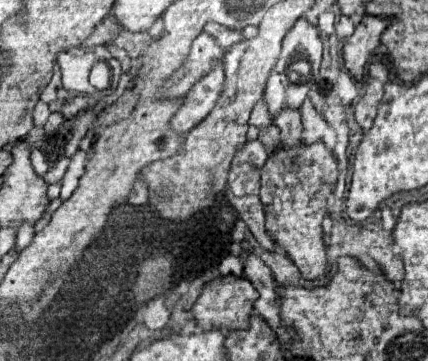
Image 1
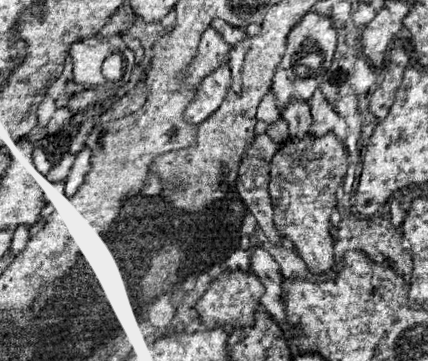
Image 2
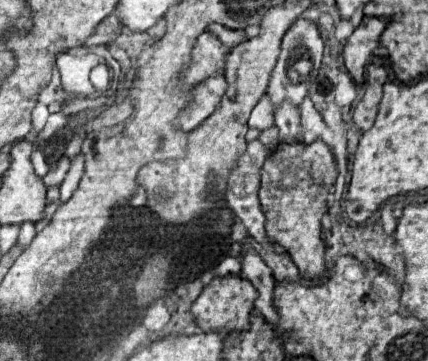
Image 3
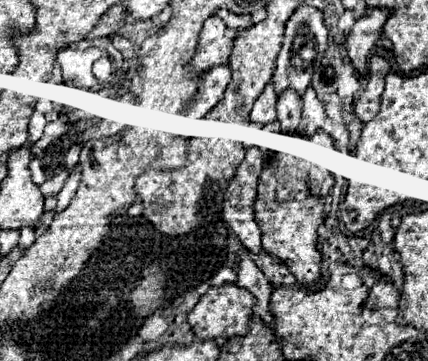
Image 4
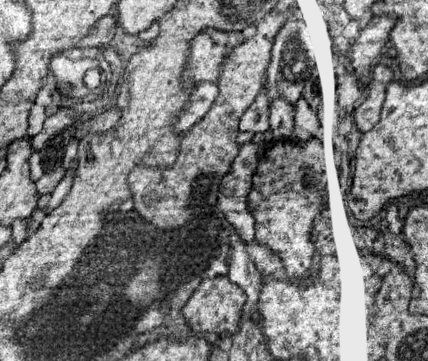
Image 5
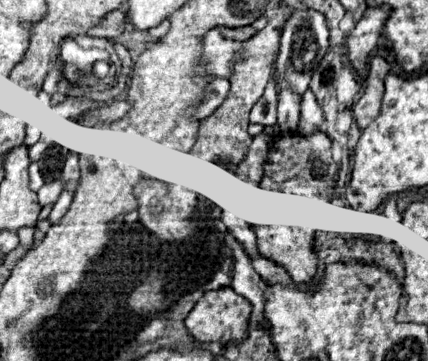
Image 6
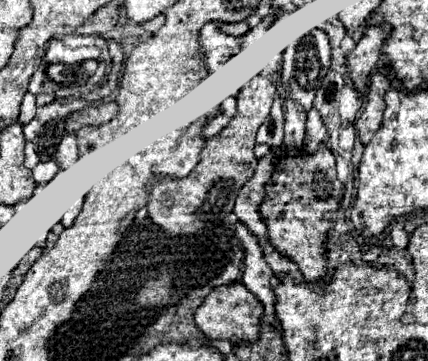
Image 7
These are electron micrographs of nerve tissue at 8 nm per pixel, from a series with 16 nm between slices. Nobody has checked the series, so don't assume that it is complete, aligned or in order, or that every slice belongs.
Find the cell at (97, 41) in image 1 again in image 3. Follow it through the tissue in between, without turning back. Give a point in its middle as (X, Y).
(108, 32)

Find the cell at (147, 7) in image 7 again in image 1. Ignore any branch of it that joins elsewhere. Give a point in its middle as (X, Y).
(136, 7)

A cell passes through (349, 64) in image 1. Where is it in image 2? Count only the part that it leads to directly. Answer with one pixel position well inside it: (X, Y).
(378, 35)

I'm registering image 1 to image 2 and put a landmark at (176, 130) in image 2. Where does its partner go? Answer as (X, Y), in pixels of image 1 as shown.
(164, 139)

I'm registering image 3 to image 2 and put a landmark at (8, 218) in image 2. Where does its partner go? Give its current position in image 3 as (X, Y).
(12, 215)

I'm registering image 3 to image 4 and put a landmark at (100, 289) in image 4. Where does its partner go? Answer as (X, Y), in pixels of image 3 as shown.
(102, 281)

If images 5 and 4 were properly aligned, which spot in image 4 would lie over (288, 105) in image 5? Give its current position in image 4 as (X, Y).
(296, 95)

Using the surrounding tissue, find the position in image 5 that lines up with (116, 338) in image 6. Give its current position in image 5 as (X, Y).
(112, 329)

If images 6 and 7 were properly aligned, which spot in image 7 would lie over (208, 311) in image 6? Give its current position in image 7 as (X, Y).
(219, 308)

